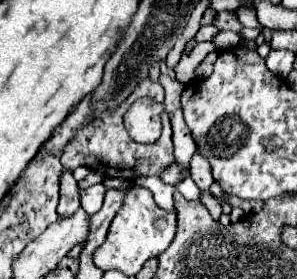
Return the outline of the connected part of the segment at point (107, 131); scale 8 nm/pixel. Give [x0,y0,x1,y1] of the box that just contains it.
[60,77,176,179]

